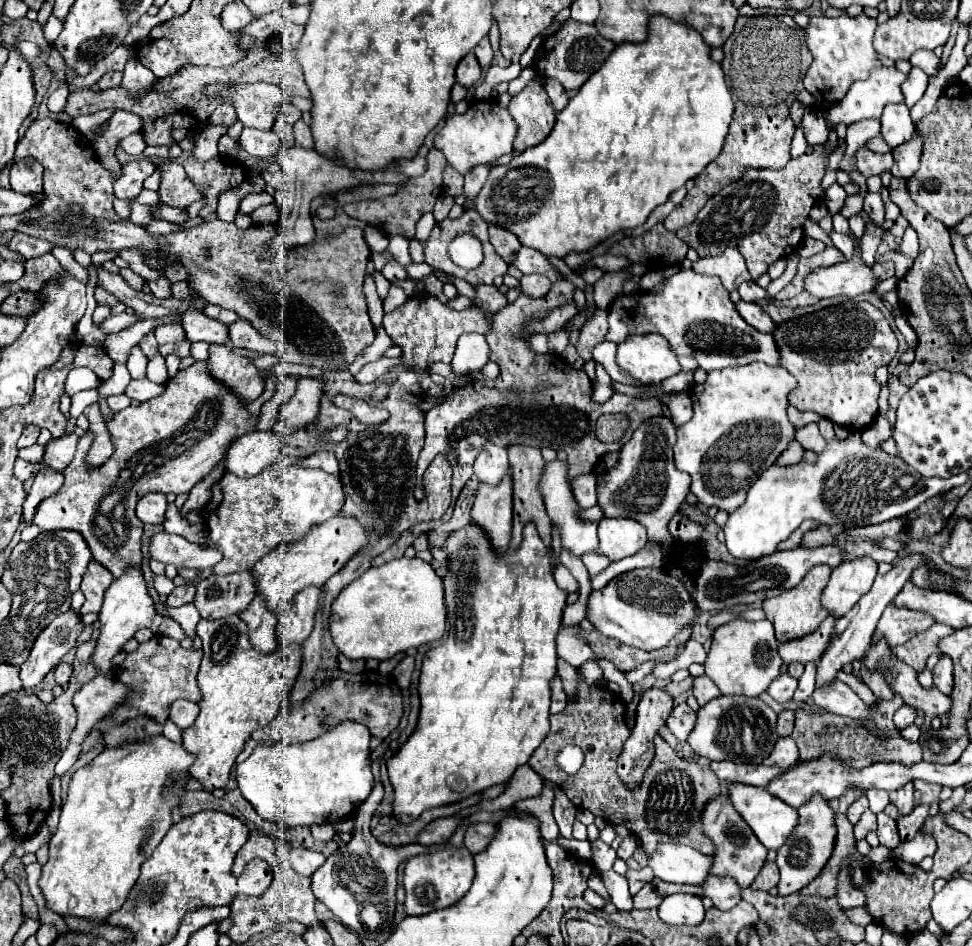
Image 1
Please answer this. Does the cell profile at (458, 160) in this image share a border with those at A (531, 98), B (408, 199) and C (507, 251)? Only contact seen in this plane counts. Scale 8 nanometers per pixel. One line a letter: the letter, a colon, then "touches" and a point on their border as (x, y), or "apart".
A: touches (516, 127)
B: touches (442, 153)
C: apart

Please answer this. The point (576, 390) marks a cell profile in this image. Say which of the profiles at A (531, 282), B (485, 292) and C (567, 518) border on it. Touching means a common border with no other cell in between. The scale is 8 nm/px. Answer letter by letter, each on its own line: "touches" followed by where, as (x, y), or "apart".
A: touches (540, 296)
B: touches (502, 308)
C: touches (568, 470)

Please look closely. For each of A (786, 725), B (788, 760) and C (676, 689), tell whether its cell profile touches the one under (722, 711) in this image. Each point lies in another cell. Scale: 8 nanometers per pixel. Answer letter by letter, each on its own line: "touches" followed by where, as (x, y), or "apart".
A: touches (775, 726)
B: touches (771, 751)
C: apart

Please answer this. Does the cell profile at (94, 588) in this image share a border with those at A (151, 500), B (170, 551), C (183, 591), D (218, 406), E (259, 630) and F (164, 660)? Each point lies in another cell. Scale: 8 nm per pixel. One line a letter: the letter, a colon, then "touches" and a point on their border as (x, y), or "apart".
A: apart
B: apart
C: apart
D: touches (105, 567)
E: apart
F: apart

